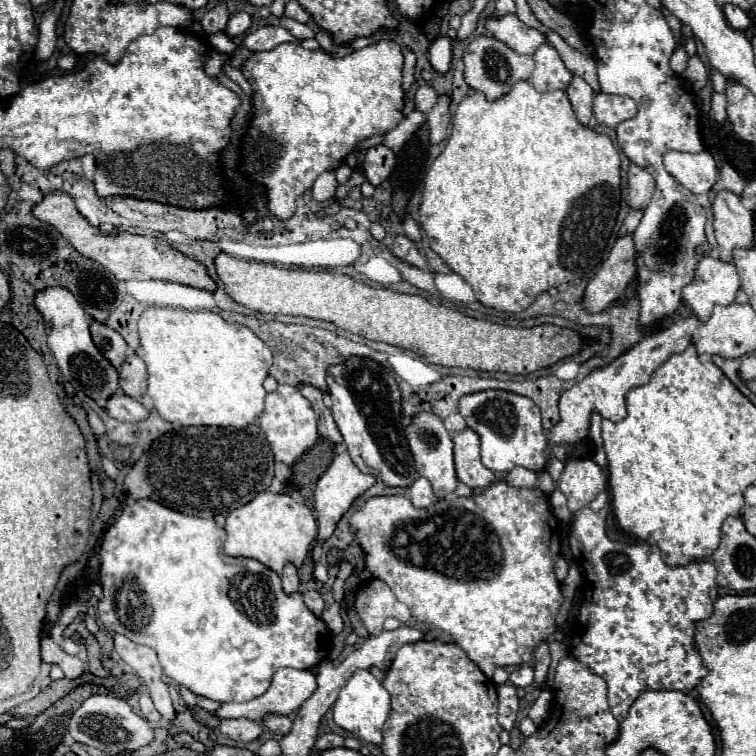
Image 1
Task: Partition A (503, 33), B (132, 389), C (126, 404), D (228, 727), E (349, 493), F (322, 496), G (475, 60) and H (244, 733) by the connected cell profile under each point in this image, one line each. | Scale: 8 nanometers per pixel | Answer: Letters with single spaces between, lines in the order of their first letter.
A
B
C
D H
E F
G

